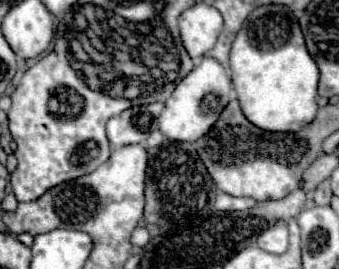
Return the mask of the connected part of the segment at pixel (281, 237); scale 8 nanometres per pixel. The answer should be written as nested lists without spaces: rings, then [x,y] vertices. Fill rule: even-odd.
[[[279,223],[279,225],[273,225],[273,227],[265,229],[257,237],[257,245],[263,251],[269,251],[269,253],[285,253],[287,251],[287,239],[289,239],[287,225]]]

